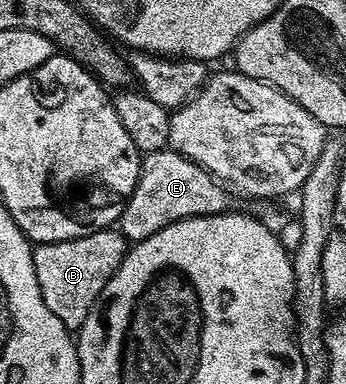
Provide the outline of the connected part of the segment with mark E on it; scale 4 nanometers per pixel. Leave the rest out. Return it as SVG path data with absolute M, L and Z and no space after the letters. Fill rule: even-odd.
M163 150L145 153L141 161L142 169L136 186L120 208L120 231L127 241L152 238L152 234L164 230L164 226L172 226L172 222L193 216L215 216L231 207L226 197L227 189L195 160L184 158L173 150Z

